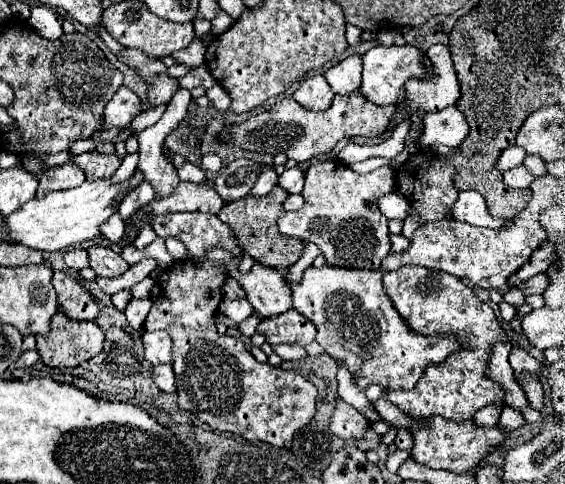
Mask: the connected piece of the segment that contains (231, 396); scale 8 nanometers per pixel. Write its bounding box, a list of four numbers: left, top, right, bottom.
[142,211,316,447]

